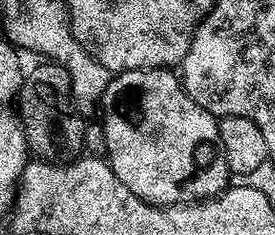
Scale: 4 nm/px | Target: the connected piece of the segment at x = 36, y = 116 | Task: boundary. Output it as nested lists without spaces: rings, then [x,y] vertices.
[[[40,62],[32,73],[23,77],[18,93],[18,115],[24,127],[24,137],[28,143],[28,151],[33,157],[53,162],[67,162],[79,157],[85,151],[85,121],[72,102],[72,80],[68,77],[68,69],[59,62]]]

